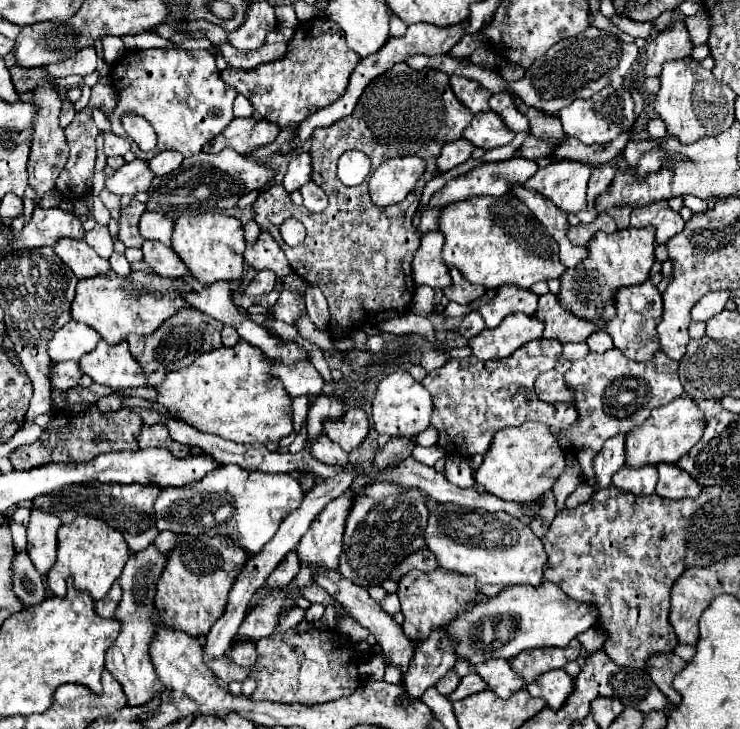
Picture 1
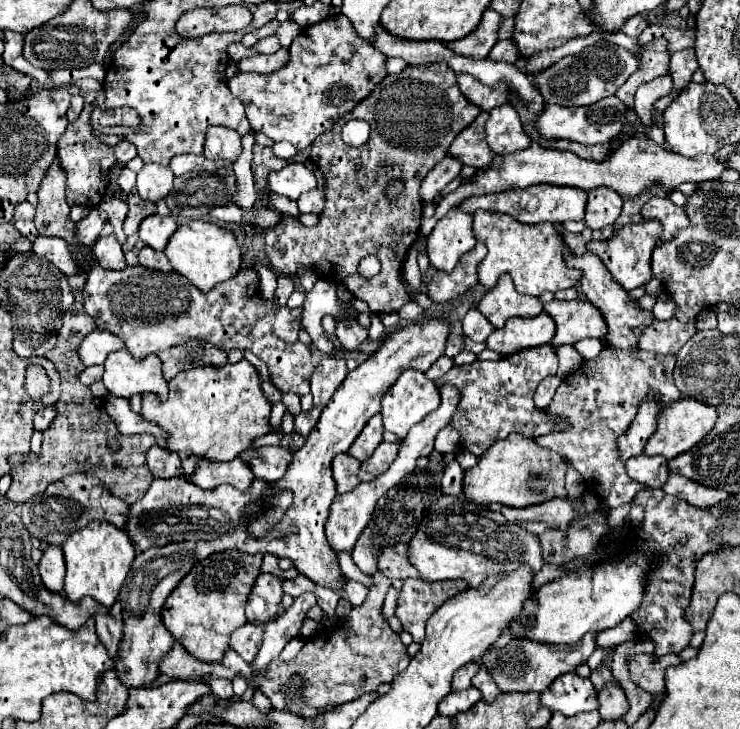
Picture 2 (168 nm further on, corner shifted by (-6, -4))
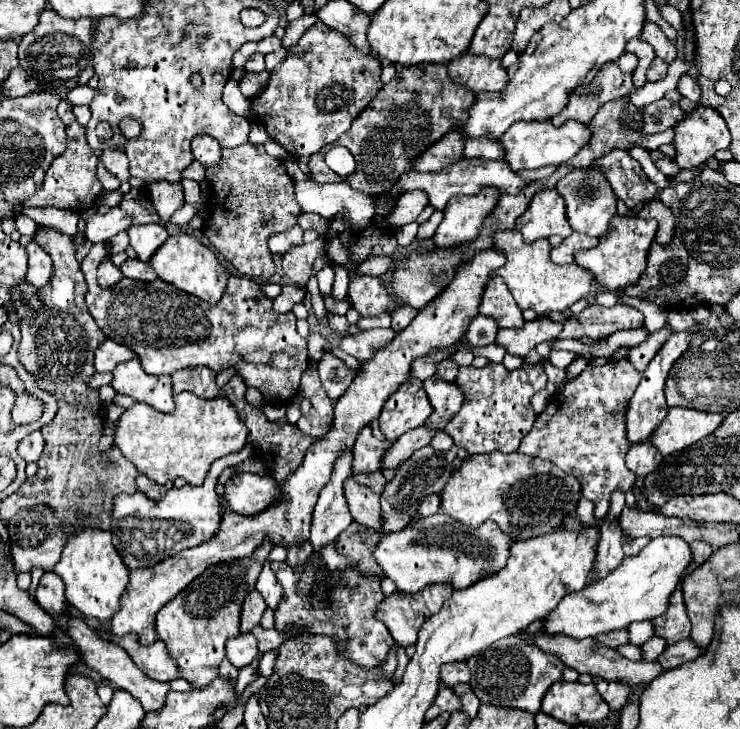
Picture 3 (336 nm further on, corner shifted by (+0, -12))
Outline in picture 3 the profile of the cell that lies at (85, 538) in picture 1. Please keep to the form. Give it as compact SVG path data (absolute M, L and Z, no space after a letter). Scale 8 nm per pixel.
M85 528L77 536L65 540L61 560L55 566L55 574L65 582L65 596L69 604L89 620L109 622L121 608L121 594L129 584L129 568L111 544L111 532Z

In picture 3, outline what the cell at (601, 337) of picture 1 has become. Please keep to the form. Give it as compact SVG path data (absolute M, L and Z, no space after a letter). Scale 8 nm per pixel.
M551 350L551 358L549 360L551 360L553 366L565 368L565 366L569 366L575 360L575 354L567 352L567 350Z

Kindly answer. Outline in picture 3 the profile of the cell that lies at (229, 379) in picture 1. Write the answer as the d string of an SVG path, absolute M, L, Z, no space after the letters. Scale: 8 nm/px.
M191 392L175 396L173 414L155 412L151 406L137 402L117 422L113 446L135 464L139 474L149 476L157 484L167 484L175 478L185 478L187 484L203 484L211 464L231 452L239 452L247 442L249 430L241 424L235 406L219 396L215 400L197 398Z

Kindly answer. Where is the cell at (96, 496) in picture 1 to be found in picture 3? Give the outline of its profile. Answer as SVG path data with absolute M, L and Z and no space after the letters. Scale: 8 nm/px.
M35 506L27 516L13 516L7 522L9 530L9 544L11 544L11 558L15 572L31 572L33 568L41 568L45 572L51 572L55 564L61 558L63 544L67 540L67 534L63 534L61 528L55 528L55 514L47 506Z

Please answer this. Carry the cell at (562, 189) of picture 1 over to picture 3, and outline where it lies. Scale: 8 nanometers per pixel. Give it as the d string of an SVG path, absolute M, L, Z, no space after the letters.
M555 190L537 192L527 212L517 220L515 230L519 230L527 242L549 238L553 234L567 238L573 232L565 214L563 198Z

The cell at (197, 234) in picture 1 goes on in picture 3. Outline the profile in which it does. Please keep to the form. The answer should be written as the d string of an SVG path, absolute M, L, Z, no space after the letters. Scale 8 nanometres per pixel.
M191 234L169 236L165 240L163 248L159 248L159 252L155 252L155 256L151 256L149 266L155 270L157 278L161 278L163 282L167 282L187 294L193 294L201 300L207 300L211 304L221 300L225 286L227 286L227 272L219 264L217 256Z

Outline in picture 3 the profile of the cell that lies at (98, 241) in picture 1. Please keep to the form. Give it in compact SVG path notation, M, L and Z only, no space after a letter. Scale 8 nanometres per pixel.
M105 258L103 264L99 264L99 270L97 270L97 282L99 282L101 288L113 286L113 284L117 284L121 278L123 278L123 274L119 272L119 268L117 268L109 258Z

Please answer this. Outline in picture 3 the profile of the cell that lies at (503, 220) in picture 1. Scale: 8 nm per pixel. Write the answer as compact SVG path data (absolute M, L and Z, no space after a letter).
M505 230L495 234L495 248L503 250L507 256L507 262L497 270L497 275L501 276L509 286L521 310L533 308L539 316L547 316L551 312L565 312L577 300L581 300L593 284L593 274L579 268L577 264L569 264L569 266L551 264L549 260L551 246L547 240L537 240L533 244L527 244L523 242L521 232Z

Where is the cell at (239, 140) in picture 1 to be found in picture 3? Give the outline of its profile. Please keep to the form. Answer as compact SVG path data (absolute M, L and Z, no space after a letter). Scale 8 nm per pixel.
M201 134L201 136L195 136L195 140L191 142L191 154L203 166L211 166L211 164L217 164L219 162L221 146L217 144L215 138Z

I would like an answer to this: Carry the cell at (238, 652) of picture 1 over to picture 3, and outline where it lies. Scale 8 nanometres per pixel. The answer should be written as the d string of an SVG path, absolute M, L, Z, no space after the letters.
M239 634L237 638L227 640L227 658L237 668L251 664L257 654L257 638L253 634Z

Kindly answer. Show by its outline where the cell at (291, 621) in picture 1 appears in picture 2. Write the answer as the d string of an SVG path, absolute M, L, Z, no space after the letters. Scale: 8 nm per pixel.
M301 594L295 598L295 602L283 612L279 614L275 620L271 620L269 624L265 624L265 634L263 634L263 644L261 650L257 654L257 660L251 662L251 666L255 670L267 668L271 660L275 660L279 656L279 652L283 650L283 646L299 636L303 620L307 618L307 610L315 604L315 596L313 594Z

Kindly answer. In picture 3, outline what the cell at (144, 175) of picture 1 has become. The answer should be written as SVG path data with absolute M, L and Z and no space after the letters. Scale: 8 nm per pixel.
M129 180L129 184L133 188L147 188L147 192L151 192L151 202L155 204L155 210L159 212L163 222L167 222L173 212L185 204L181 184L167 184L165 180L163 184L143 184L141 180Z

